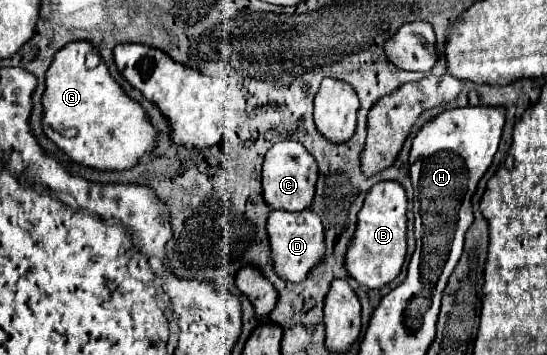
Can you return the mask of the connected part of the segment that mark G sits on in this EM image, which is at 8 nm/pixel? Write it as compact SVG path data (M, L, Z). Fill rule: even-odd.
M72 41L56 53L46 71L46 93L42 97L44 133L76 163L94 169L124 171L134 167L144 155L152 155L158 129L150 123L144 107L130 99L110 75L104 61L94 69L86 67L86 53L90 49L90 41ZM68 127L78 129L78 137L62 137L60 129Z

